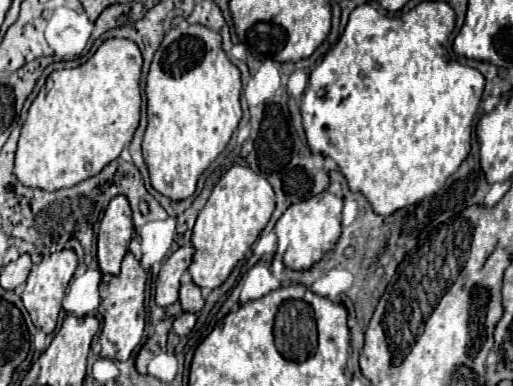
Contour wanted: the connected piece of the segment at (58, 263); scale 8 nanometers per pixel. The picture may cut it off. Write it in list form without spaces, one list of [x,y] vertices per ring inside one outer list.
[[[64,249],[64,251],[58,251],[58,253],[52,253],[50,257],[44,257],[38,265],[32,267],[30,275],[28,275],[28,281],[26,281],[26,289],[22,293],[22,303],[26,307],[26,311],[30,313],[30,319],[32,323],[44,331],[44,333],[52,333],[54,327],[56,327],[56,321],[58,321],[58,313],[60,313],[60,307],[62,307],[62,299],[64,299],[64,291],[68,287],[68,281],[72,279],[74,275],[74,269],[76,269],[76,263],[78,263],[78,257],[72,249]]]

